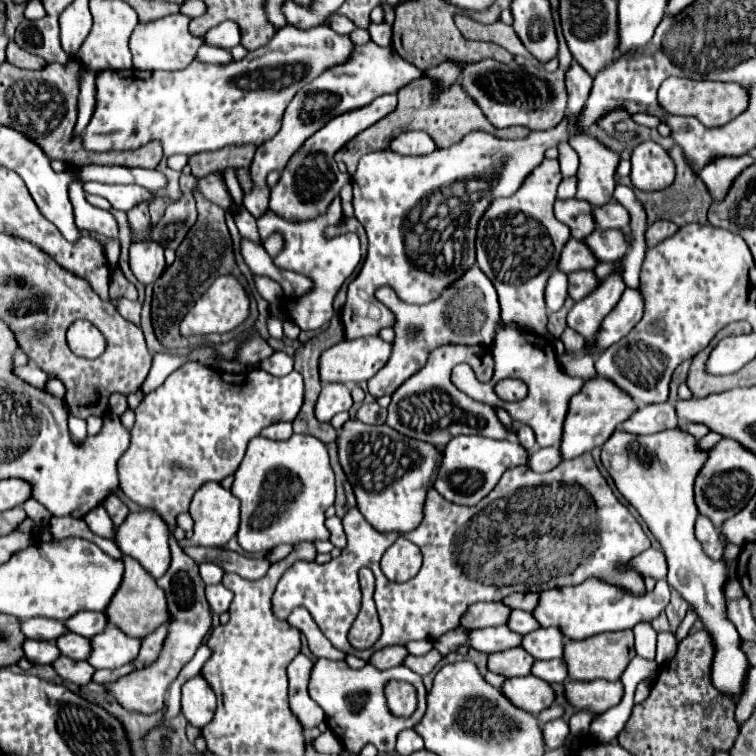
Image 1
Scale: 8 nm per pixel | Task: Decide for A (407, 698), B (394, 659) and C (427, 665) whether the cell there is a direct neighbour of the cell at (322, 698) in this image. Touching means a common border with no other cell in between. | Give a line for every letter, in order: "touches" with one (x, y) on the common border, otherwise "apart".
A: touches (386, 700)
B: touches (381, 669)
C: touches (413, 671)

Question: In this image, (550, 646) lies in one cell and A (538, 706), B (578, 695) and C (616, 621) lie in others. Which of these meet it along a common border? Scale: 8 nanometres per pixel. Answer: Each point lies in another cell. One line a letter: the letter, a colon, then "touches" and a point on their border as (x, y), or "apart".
A: apart
B: apart
C: touches (556, 627)

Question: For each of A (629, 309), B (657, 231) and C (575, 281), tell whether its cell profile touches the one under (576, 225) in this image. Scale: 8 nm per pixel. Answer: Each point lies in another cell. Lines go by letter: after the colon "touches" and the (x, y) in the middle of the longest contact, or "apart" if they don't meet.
A: apart
B: apart
C: apart

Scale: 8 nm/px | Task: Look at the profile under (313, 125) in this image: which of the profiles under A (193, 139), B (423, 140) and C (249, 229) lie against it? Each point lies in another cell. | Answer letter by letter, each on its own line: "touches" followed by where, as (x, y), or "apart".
A: touches (301, 89)
B: apart
C: touches (249, 212)

